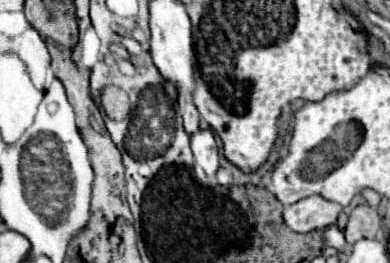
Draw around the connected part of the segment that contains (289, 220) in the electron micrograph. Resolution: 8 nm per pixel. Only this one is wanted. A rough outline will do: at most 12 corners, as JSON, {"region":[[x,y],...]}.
{"region":[[309,196],[284,209],[295,232],[323,230],[343,206]]}

